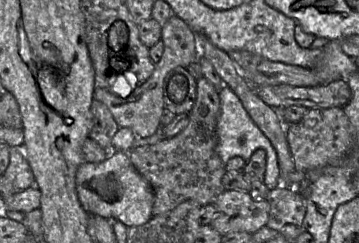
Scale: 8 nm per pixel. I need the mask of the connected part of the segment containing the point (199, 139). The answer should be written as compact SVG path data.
M202 76L197 80L196 100L184 130L172 138L133 148L128 152L133 166L153 188L153 216L167 213L187 200L196 201L200 205L214 203L226 191L222 184L226 166L217 153L219 112L219 91Z

